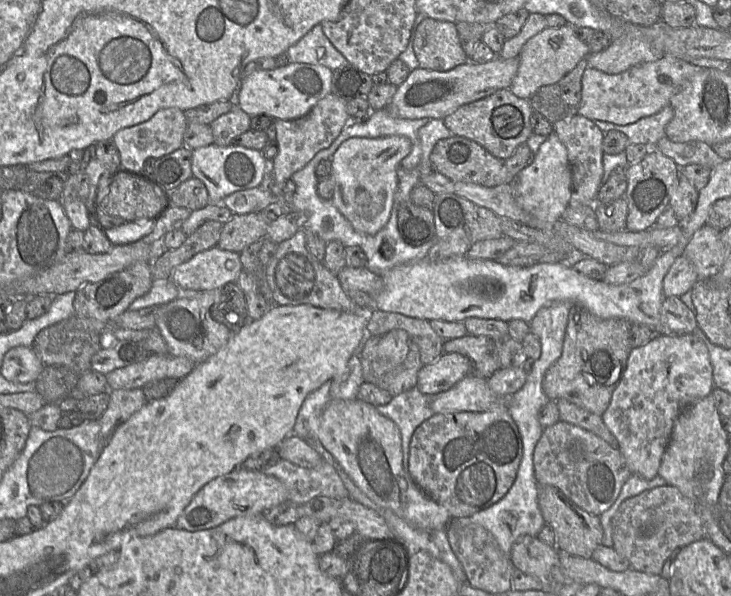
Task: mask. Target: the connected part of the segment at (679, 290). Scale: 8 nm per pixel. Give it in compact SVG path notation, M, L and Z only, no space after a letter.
M680 255L666 273L662 291L666 297L680 297L690 291L698 280L697 272L688 258Z

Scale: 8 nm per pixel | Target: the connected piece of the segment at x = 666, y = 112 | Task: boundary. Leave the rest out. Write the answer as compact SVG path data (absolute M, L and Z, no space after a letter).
M666 106L652 116L644 117L633 124L625 126L598 120L593 122L603 133L612 130L619 131L627 136L630 144L642 144L650 147L650 151L658 151L655 145L660 139L666 137L665 128L673 116L673 108Z

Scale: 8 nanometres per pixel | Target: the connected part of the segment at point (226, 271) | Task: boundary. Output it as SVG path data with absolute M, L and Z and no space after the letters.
M214 246L178 265L171 280L183 290L220 289L227 283L236 282L242 270L240 253Z

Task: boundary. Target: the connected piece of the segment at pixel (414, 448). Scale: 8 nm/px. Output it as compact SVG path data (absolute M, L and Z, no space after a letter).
M506 404L482 412L433 414L413 432L408 473L417 486L443 506L451 518L470 517L499 501L512 486L522 457L522 443Z

